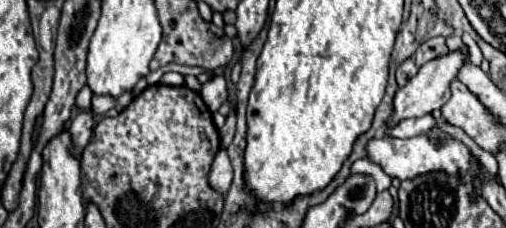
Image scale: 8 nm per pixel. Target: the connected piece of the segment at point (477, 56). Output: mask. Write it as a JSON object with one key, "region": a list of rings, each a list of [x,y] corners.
{"region":[[[467,33],[462,35],[463,42],[468,47],[469,60],[474,65],[480,66],[483,60],[483,54],[475,40]]]}

